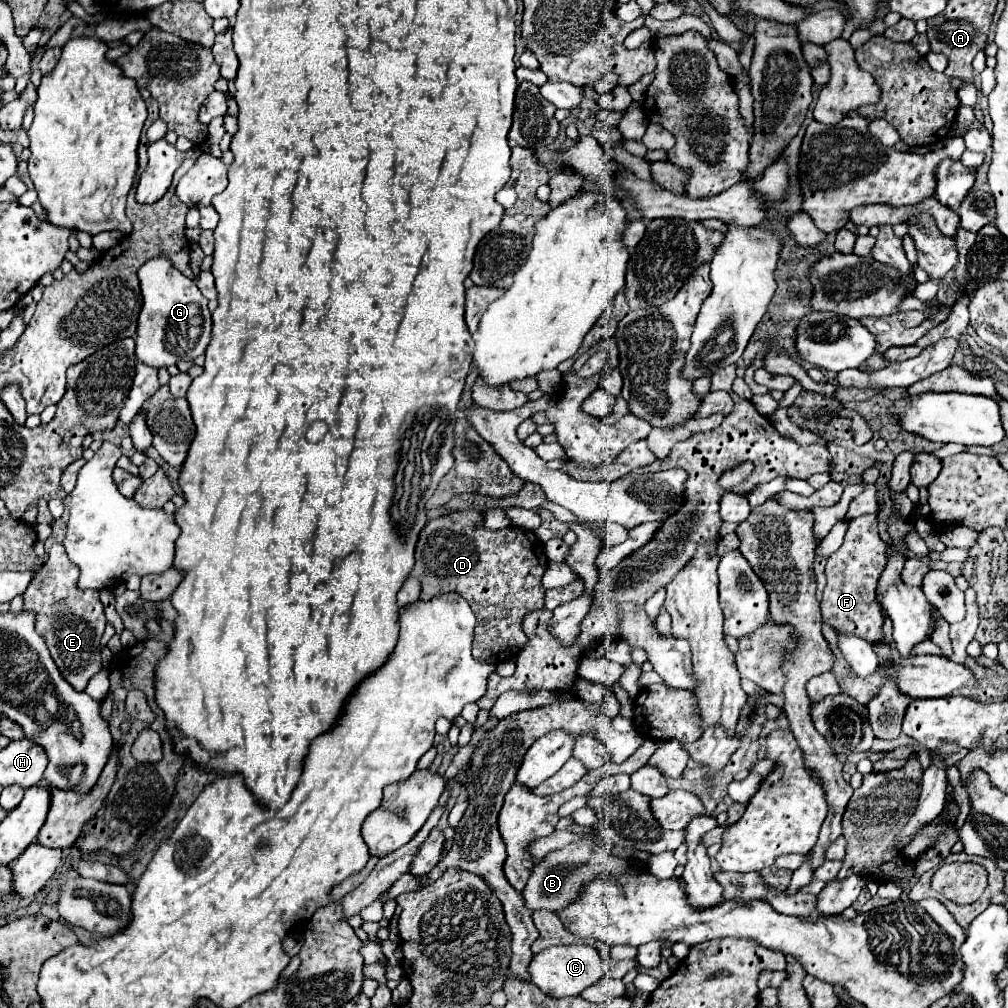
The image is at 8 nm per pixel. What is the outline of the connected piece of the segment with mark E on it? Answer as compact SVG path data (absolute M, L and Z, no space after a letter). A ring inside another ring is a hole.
M55 543L49 551L47 561L23 593L23 609L35 611L35 629L45 639L45 645L67 683L77 691L85 691L89 679L101 669L99 641L107 621L103 613L103 603L99 601L99 591L81 591L77 587L77 579L77 565L69 561L65 547L61 543Z

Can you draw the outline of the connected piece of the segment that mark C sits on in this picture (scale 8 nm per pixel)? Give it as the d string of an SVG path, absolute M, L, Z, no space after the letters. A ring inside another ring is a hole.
M555 945L537 953L529 965L531 981L551 997L569 997L579 995L583 989L591 987L601 975L601 955L591 945Z

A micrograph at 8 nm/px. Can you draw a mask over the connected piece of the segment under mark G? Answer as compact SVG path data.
M167 257L149 259L139 269L143 309L137 323L137 359L149 367L169 367L179 361L193 361L211 343L211 311L195 281L177 271Z

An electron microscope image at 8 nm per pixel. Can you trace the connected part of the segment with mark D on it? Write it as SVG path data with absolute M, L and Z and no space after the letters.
M473 509L455 511L427 521L419 535L415 567L409 575L421 581L421 599L431 599L445 591L461 593L477 617L473 657L479 663L499 665L513 659L529 641L521 621L527 613L539 611L545 605L541 577L547 565L549 561L543 543L535 539L533 531L515 525L491 531L483 525L481 511Z

